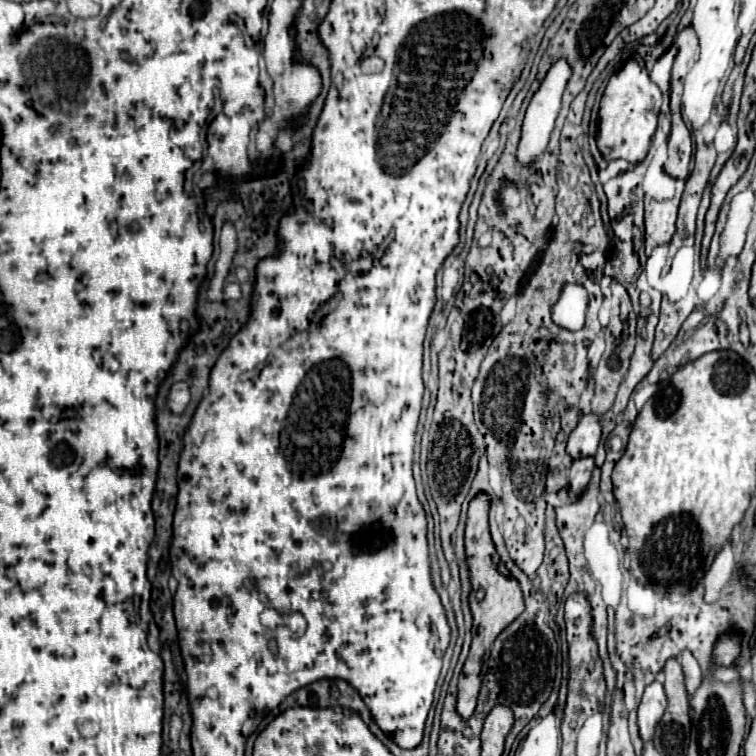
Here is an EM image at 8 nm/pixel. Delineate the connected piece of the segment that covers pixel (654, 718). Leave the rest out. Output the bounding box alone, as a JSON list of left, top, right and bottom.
[639,682,667,740]

